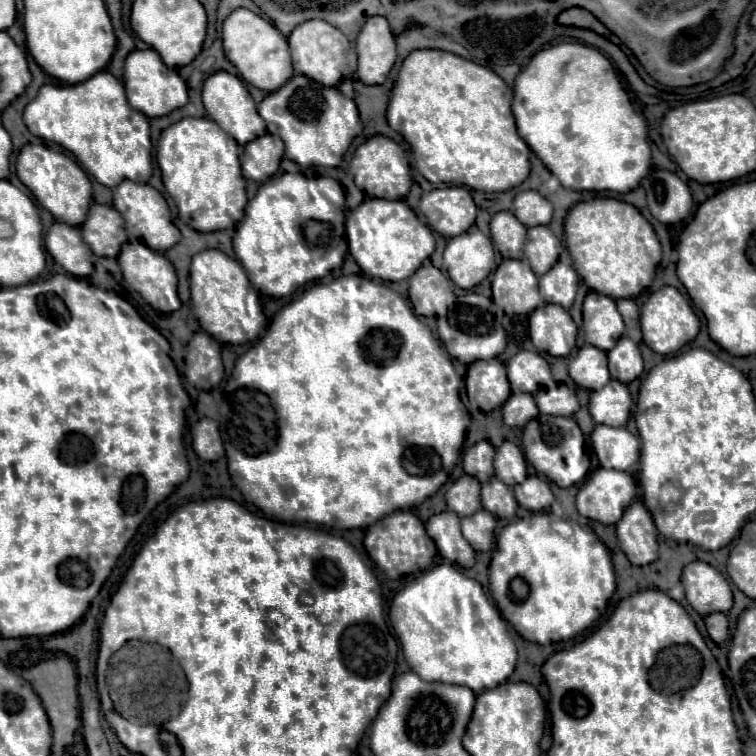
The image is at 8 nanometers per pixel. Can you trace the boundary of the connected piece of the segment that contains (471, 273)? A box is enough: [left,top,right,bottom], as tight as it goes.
[443,226,495,290]

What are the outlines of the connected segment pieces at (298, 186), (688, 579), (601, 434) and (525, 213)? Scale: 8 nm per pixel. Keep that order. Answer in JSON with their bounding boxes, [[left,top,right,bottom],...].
[[233,173,348,298],[681,560,733,616],[591,424,639,470],[511,190,553,228]]

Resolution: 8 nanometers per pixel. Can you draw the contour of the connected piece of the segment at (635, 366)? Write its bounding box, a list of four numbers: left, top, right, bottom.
[607,336,643,384]

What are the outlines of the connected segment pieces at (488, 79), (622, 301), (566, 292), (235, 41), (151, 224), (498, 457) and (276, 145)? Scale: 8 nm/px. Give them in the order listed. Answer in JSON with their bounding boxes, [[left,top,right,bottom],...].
[[387,50,531,192],[617,298,639,326],[539,262,577,310],[223,8,293,92],[113,180,181,252],[495,442,527,486],[241,134,283,182]]

